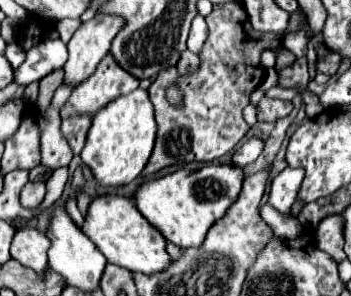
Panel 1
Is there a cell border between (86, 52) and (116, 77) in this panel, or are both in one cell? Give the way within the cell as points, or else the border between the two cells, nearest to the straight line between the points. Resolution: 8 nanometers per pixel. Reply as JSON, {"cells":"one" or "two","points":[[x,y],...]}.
{"cells":"two","points":[[71,89],[74,89],[78,84],[90,78],[96,71],[98,64],[109,53]]}

